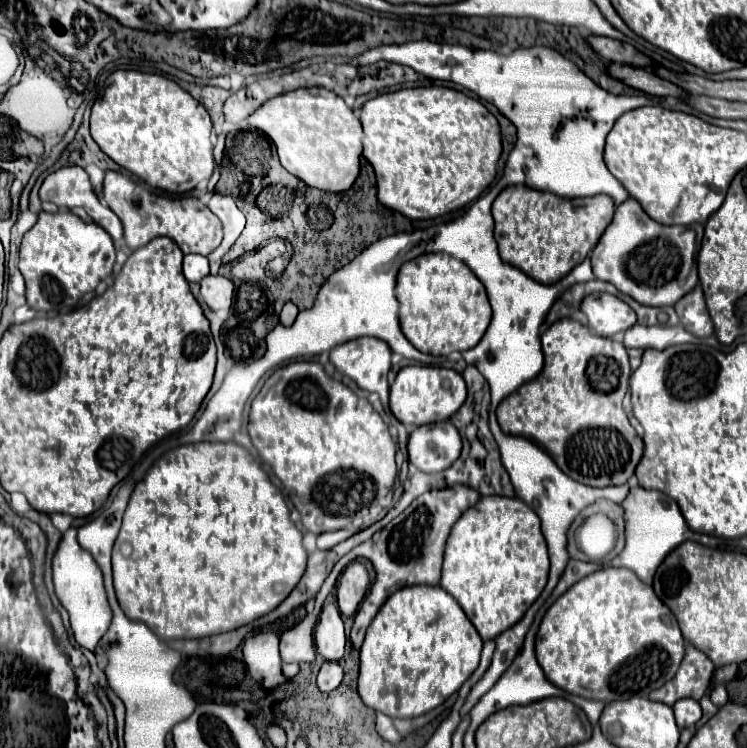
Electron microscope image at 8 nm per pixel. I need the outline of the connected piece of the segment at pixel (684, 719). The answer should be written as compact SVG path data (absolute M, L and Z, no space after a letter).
M681 698L679 702L675 702L673 712L679 728L689 728L701 718L701 706L697 700L691 700L691 698Z

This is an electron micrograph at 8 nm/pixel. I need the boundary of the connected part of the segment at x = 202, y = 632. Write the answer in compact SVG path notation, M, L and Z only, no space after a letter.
M195 442L195 444L185 444L179 448L173 448L165 452L145 474L145 478L135 486L127 510L123 514L123 524L121 532L115 540L113 546L113 586L115 594L119 600L121 610L127 614L127 618L137 620L147 624L159 638L163 640L177 640L177 638L203 638L203 636L213 636L219 632L229 632L235 630L243 624L253 622L259 616L265 616L271 608L279 606L289 592L295 588L299 578L305 572L305 562L307 562L307 552L301 544L301 530L295 528L295 524L289 518L287 504L281 496L281 492L271 484L269 476L263 472L263 468L255 462L255 458L239 444L235 442Z

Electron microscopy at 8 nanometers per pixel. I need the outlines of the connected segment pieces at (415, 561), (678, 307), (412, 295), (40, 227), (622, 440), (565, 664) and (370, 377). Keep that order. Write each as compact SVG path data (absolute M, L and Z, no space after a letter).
M451 486L445 490L425 492L419 498L415 498L411 506L405 508L397 518L393 518L393 522L389 522L383 530L375 532L367 542L359 544L337 562L337 564L347 564L353 558L367 558L373 564L373 570L377 574L367 598L361 602L355 614L355 622L351 628L351 642L357 650L363 644L365 630L371 624L373 616L395 590L403 586L413 586L413 584L433 584L433 586L439 584L443 550L445 550L445 540L449 536L449 530L455 524L455 518L459 518L469 506L473 506L477 498L479 498L479 492L467 486Z
M699 284L675 304L675 312L685 328L693 326L695 336L707 338L713 334L713 322L711 322L711 316L707 312L703 290Z
M441 252L421 254L421 256L405 262L397 274L395 294L399 300L401 332L419 352L425 352L425 354L447 356L455 350L463 352L467 348L473 348L483 338L483 334L491 322L491 306L489 306L489 300L485 294L485 286L461 260L455 260Z
M41 212L35 226L25 232L19 256L19 272L27 286L27 304L39 312L61 310L69 304L73 310L83 294L93 292L111 274L115 262L111 236L95 222L87 224L71 212Z
M561 318L557 320L555 324L551 324L547 328L547 332L541 336L541 348L543 348L543 356L545 356L545 362L543 362L543 370L537 374L537 378L533 378L531 382L523 384L519 390L515 390L511 396L507 396L499 406L497 406L497 422L501 426L501 430L505 434L515 434L515 436L523 436L523 438L529 438L531 442L535 442L539 448L543 448L553 460L555 464L567 474L571 476L573 480L581 482L581 484L587 484L587 486L597 486L597 488L603 488L603 486L617 486L617 484L625 484L633 472L635 472L635 466L639 464L641 456L643 456L643 440L637 436L635 428L629 424L625 412L623 412L623 396L627 394L629 390L629 356L627 356L627 350L621 342L615 342L611 338L603 338L603 336L595 336L591 334L591 330L575 320L569 320L569 318Z
M601 568L573 584L545 612L535 640L535 654L551 684L587 700L613 702L627 700L635 694L647 698L653 690L669 682L679 668L685 646L675 616L655 596L649 584L643 584L627 568Z
M357 338L331 350L331 362L339 374L349 376L359 388L377 392L381 402L389 400L387 372L391 368L391 350L379 338Z

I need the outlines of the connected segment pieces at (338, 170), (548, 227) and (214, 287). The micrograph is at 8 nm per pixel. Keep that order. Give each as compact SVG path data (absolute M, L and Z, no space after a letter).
M299 88L267 100L245 122L247 130L259 130L277 146L279 160L287 172L299 176L307 186L343 192L359 176L363 130L359 118L341 96L327 88Z
M509 186L495 198L491 212L495 218L495 240L503 262L519 268L537 282L553 284L581 264L593 250L613 218L615 204L607 194L565 200L551 192Z
M205 276L201 280L201 298L211 310L229 310L233 304L233 282L225 276Z

